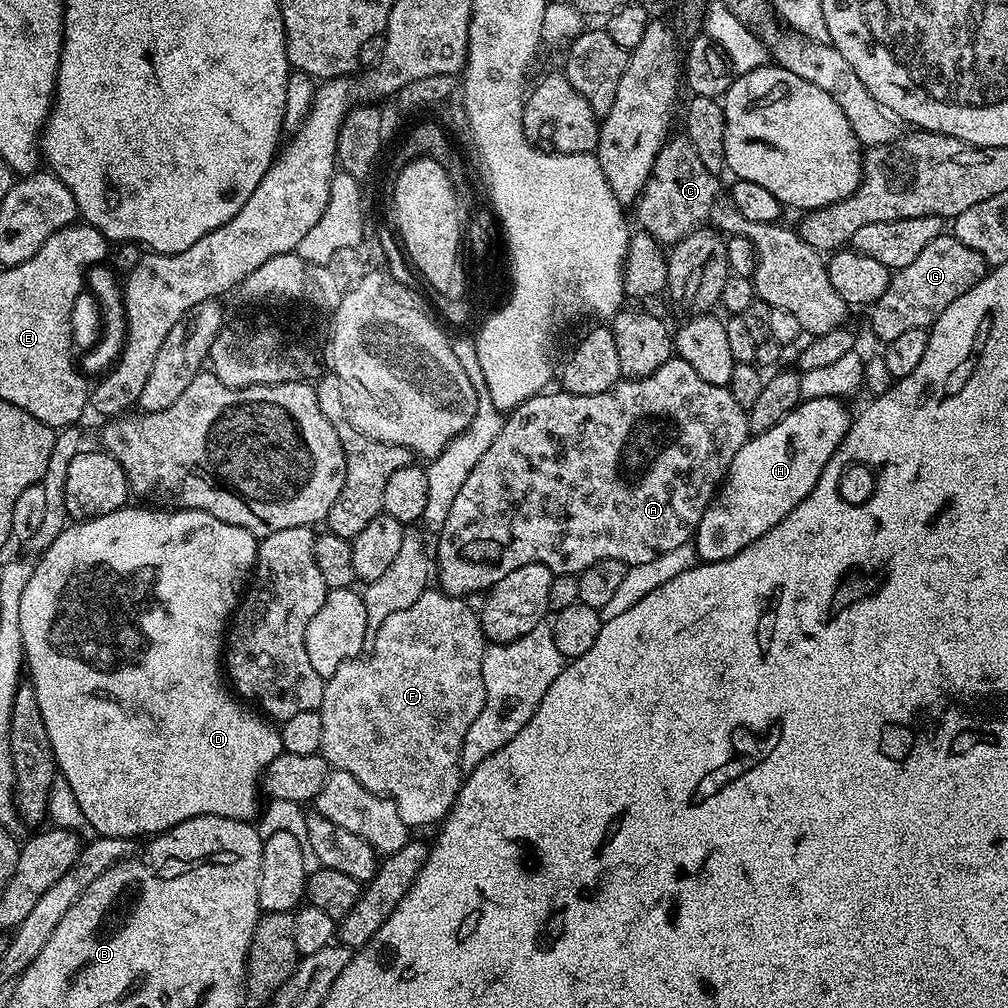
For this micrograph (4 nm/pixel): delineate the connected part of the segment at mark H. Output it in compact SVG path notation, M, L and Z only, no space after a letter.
M831 396L830 398L814 398L813 400L801 399L796 408L778 426L770 426L770 430L749 435L748 441L734 454L734 462L730 462L726 479L719 485L718 491L702 514L700 525L696 528L694 543L696 555L703 563L722 562L734 558L750 542L762 538L766 530L778 526L798 502L802 502L814 490L826 462L838 450L844 435L848 433L850 412L844 409L843 399Z

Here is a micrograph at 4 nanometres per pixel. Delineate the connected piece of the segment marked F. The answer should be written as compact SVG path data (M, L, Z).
M427 590L412 606L386 618L382 626L378 628L378 636L372 652L367 653L363 658L347 660L324 681L324 693L318 709L322 718L322 742L319 755L323 756L335 771L350 774L358 782L362 782L366 790L393 800L402 822L412 830L424 828L427 824L439 825L451 810L456 800L456 792L462 783L460 767L462 742L466 738L466 730L470 730L470 725L474 723L474 718L482 714L482 702L486 702L486 686L482 682L482 658L486 647L486 637L480 625L477 609L471 608L468 603L467 599L458 596L448 596L439 590Z

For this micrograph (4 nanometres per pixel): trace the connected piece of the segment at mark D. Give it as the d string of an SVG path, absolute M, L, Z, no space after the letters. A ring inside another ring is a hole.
M125 506L92 520L69 523L64 532L54 538L52 545L39 553L34 574L30 574L30 582L26 582L26 590L22 590L22 602L18 602L18 626L22 626L26 672L32 675L30 683L38 698L38 710L42 710L46 734L50 734L50 746L54 750L59 775L74 790L75 801L86 816L88 828L94 830L96 836L123 840L136 836L151 838L195 816L251 821L258 812L256 803L260 800L260 804L262 800L266 766L280 756L284 747L279 727L237 699L226 683L222 671L222 649L226 644L226 629L256 567L257 537L250 530L242 530L242 526L230 526L230 522L222 522L210 514L189 508L157 510L152 506L132 507Z

